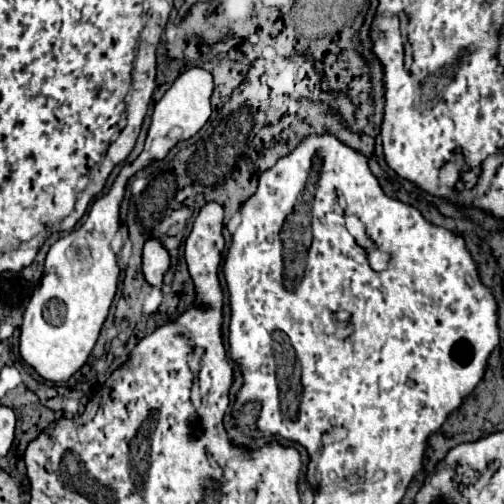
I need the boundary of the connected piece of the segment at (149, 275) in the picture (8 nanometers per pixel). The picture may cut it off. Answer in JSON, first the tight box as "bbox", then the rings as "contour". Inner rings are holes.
{"bbox":[143,238,169,288],"contour":[[[149,238],[145,242],[145,248],[143,248],[143,274],[145,274],[145,280],[151,286],[161,288],[163,274],[165,274],[167,268],[169,268],[169,252],[161,246],[159,240]]]}

